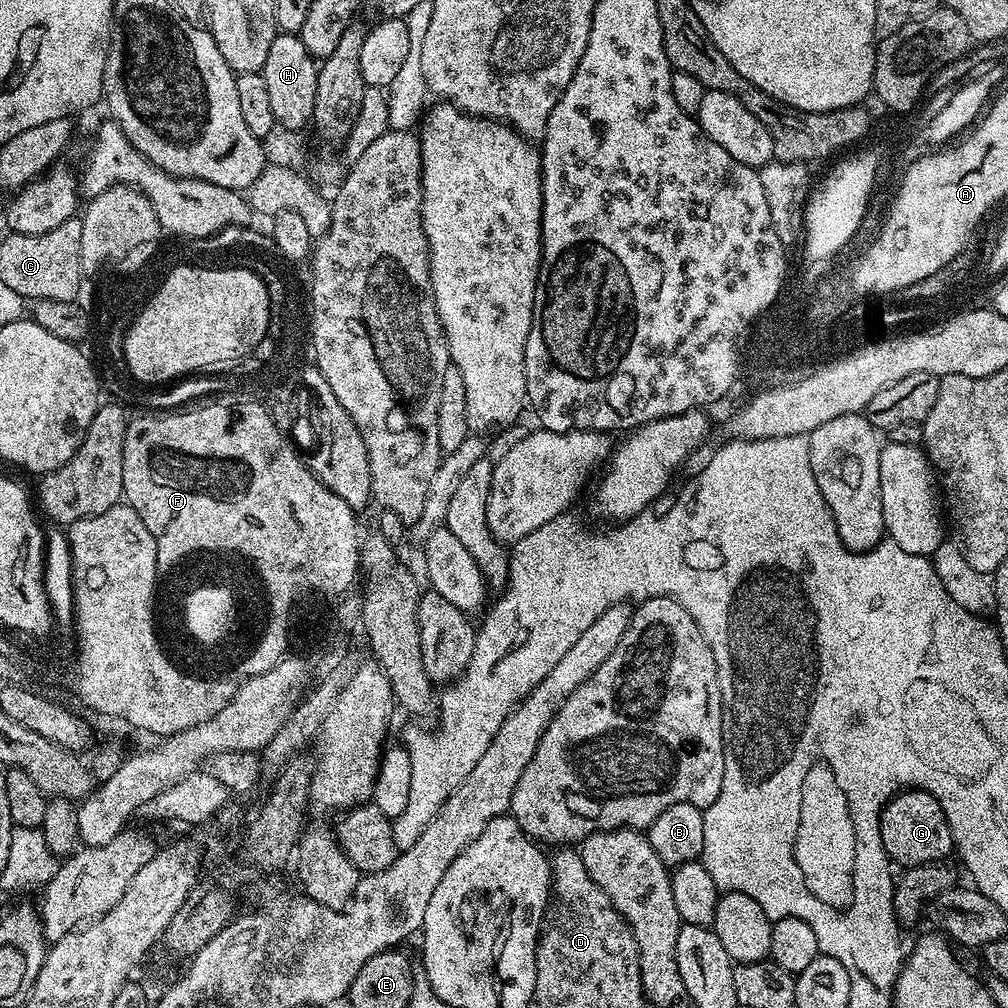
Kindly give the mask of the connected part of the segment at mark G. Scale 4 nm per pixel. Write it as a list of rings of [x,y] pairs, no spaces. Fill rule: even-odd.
[[[905,790],[893,796],[880,812],[880,833],[889,861],[904,864],[905,869],[918,864],[944,862],[954,852],[952,831],[946,822],[946,814],[929,792]]]

